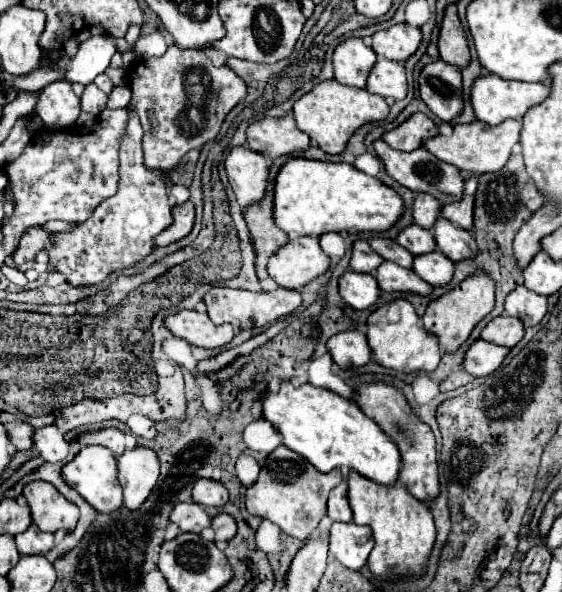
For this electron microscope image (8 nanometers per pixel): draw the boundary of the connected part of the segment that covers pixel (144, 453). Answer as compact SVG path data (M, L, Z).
M136 445L118 457L118 479L124 489L124 505L138 509L150 495L160 473L160 461L154 449Z

